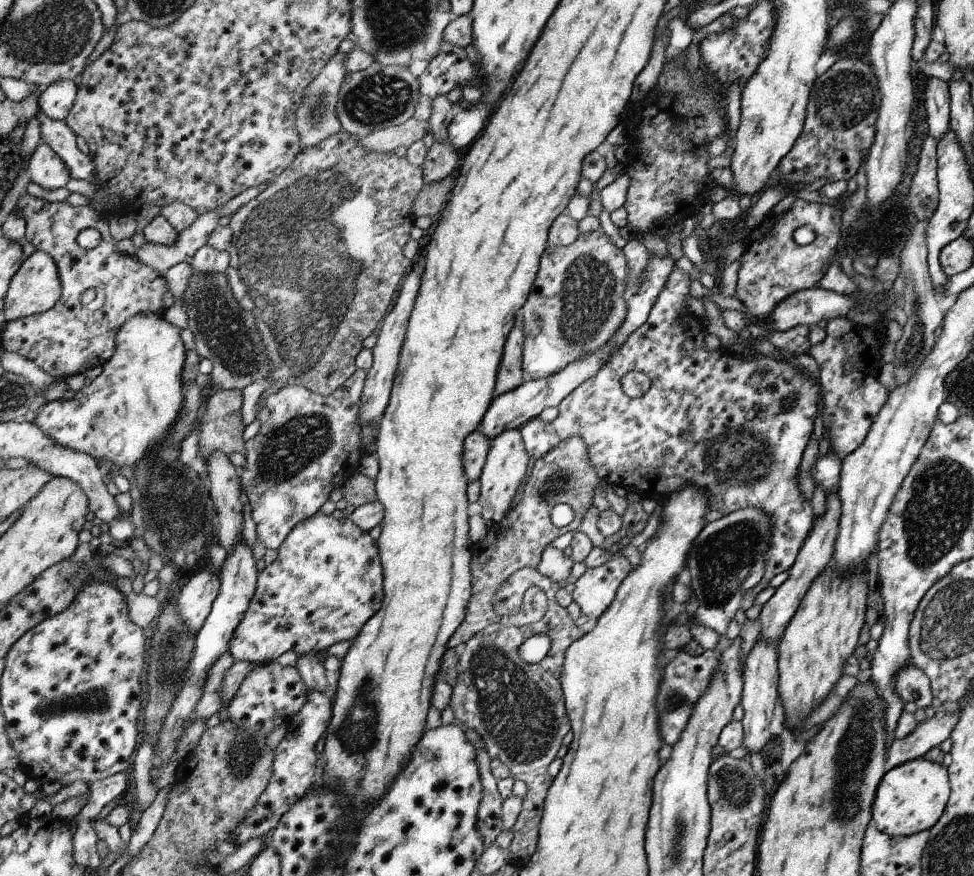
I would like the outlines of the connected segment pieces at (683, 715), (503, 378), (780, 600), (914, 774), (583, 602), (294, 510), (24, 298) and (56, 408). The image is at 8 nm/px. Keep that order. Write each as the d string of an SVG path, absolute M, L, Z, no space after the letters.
M680 648L676 657L663 668L660 690L656 696L656 708L660 722L659 733L663 742L668 746L672 746L684 730L696 701L710 684L713 672L717 669L720 655L721 652L708 649L699 656L692 656Z
M518 321L508 335L504 356L498 368L498 380L494 389L495 399L501 394L518 388L523 383L523 342L525 334L521 323Z
M836 491L828 493L826 497L825 512L819 517L815 516L812 528L804 539L794 564L788 570L788 579L774 591L774 594L765 602L759 614L762 624L760 637L764 637L768 642L775 642L776 646L785 631L786 625L798 610L810 585L814 582L816 576L829 566L829 562L833 559L842 503Z
M920 757L889 770L880 781L872 818L876 828L891 837L904 838L930 830L940 820L948 804L951 786L947 767L942 762Z
M620 554L601 566L587 568L575 582L571 594L581 608L581 614L590 620L598 620L612 604L618 587L631 570L630 561Z
M357 369L353 376L331 395L321 395L302 385L289 384L266 398L262 410L256 416L262 421L261 430L245 443L247 463L238 474L241 486L244 487L243 492L252 508L257 539L263 542L267 549L280 548L295 526L318 513L320 507L329 500L330 492L359 471L359 459L364 456L359 418L361 394L364 392L366 380L368 370Z
M36 251L31 254L18 269L9 285L9 292L5 296L5 320L7 322L19 318L30 317L45 313L61 300L61 277L57 263L45 252Z
M140 313L130 317L116 336L113 356L92 374L91 384L77 389L71 400L49 401L45 406L36 408L36 417L32 421L58 444L89 454L96 462L103 458L118 467L134 468L135 462L152 445L167 437L184 406L184 368L188 350L182 343L180 331L166 320L164 313Z

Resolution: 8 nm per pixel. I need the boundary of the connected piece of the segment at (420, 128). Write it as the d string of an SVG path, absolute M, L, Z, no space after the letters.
M412 116L401 125L382 129L369 135L358 136L358 140L369 151L394 153L394 150L400 148L400 146L409 147L416 141L422 141L422 138L428 134L430 129L429 121L419 121Z

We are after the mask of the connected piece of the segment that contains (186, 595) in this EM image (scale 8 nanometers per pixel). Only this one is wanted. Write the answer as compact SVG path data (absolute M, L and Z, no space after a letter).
M212 567L192 574L177 598L179 613L187 627L195 633L202 628L213 602L217 599L221 585L218 574Z

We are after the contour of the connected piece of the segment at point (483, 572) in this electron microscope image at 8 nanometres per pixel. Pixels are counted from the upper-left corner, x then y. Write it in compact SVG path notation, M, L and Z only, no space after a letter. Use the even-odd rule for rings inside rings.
M579 436L563 438L558 446L542 455L534 464L525 484L525 491L516 506L512 507L500 522L499 527L489 529L489 536L478 541L473 550L473 596L467 606L465 620L453 634L447 648L458 647L468 642L478 631L492 623L507 627L521 627L538 622L548 610L548 601L544 592L534 592L530 588L524 595L524 608L510 618L499 617L493 611L495 592L501 584L517 570L524 567L536 568L543 550L558 536L579 530L585 514L592 507L594 490L600 480L594 465L589 459L587 446ZM560 503L569 504L574 510L574 519L565 527L556 527L550 521L550 510Z

